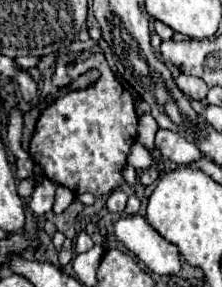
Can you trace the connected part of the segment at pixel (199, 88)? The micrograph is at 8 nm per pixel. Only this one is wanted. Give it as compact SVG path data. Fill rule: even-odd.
M180 73L176 77L176 85L182 89L184 95L188 95L194 101L202 101L206 99L206 83L200 77L192 77L186 73Z

